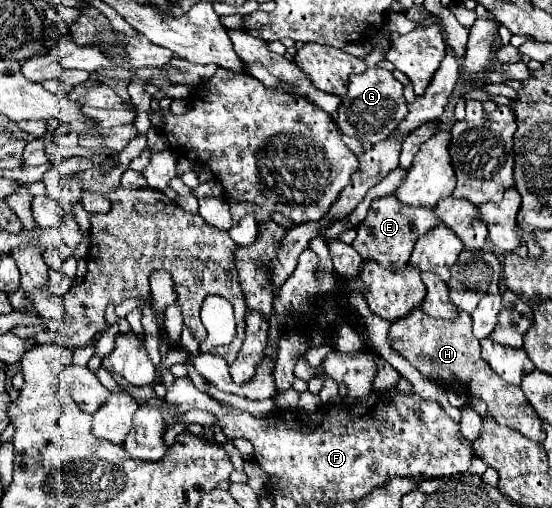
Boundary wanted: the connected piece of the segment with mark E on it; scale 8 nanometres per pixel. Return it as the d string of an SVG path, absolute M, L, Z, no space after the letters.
M385 195L371 203L367 217L357 227L357 237L351 247L367 261L377 261L385 269L399 271L407 267L407 257L411 255L415 241L431 231L437 223L439 219L435 217L433 209L411 209L409 205L399 205L395 195Z

